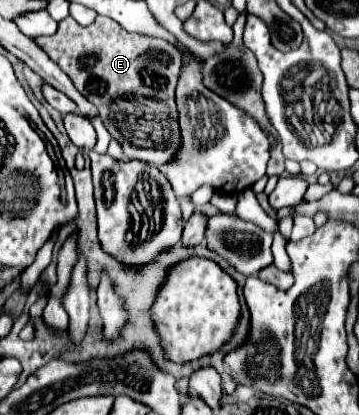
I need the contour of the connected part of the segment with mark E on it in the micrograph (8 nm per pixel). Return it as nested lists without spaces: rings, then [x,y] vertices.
[[[66,17],[60,21],[56,35],[36,37],[36,43],[58,63],[78,91],[100,109],[100,117],[106,119],[106,129],[122,145],[128,159],[144,159],[154,165],[164,165],[176,157],[176,151],[180,151],[180,123],[174,89],[180,77],[180,51],[174,45],[164,39],[128,33],[108,17],[98,17],[90,27],[82,27],[74,17]]]

